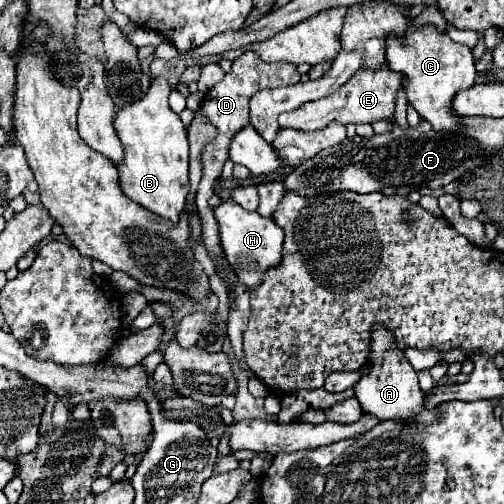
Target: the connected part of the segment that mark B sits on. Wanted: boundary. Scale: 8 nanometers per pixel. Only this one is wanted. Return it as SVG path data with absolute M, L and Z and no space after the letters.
M154 77L150 89L144 95L144 99L138 99L136 103L116 111L114 129L120 137L122 147L124 147L124 157L122 157L120 163L116 163L116 167L118 167L118 173L120 173L120 189L128 199L132 199L138 205L146 207L148 211L160 215L162 219L170 219L172 223L178 223L180 213L184 211L184 205L186 205L186 195L190 191L188 137L186 137L184 123L180 121L180 117L168 105L170 91L172 91L172 87L164 77Z

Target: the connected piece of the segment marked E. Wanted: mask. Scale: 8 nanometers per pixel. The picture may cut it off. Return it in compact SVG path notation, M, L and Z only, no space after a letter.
M360 69L340 87L340 91L334 91L332 95L324 99L304 103L292 113L282 113L278 117L278 123L282 129L290 127L298 131L318 131L320 127L326 127L332 121L338 121L342 125L348 125L348 123L358 125L358 123L372 123L372 121L388 119L394 115L394 97L402 89L402 83L404 81L400 79L400 75L396 75L390 69L378 69L378 71Z

